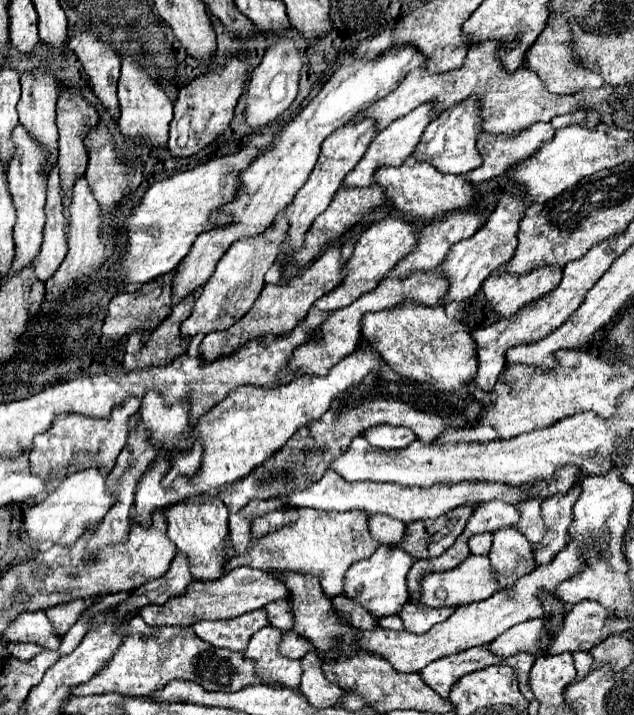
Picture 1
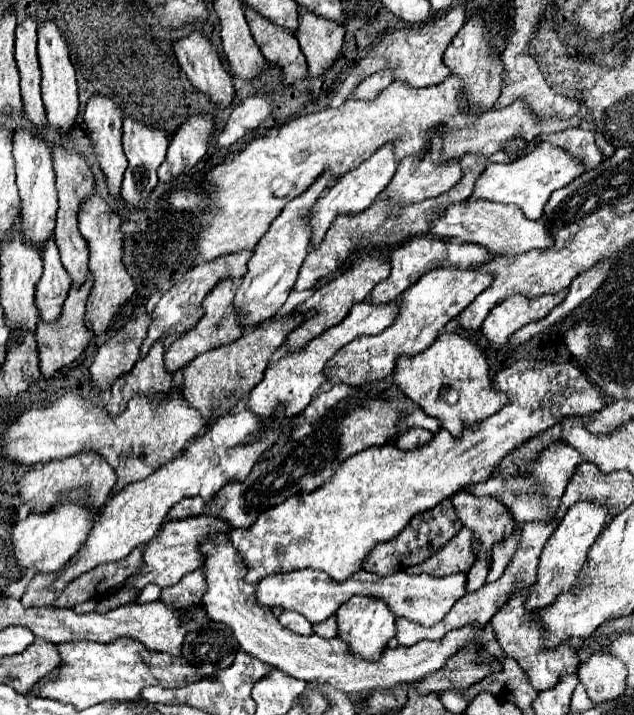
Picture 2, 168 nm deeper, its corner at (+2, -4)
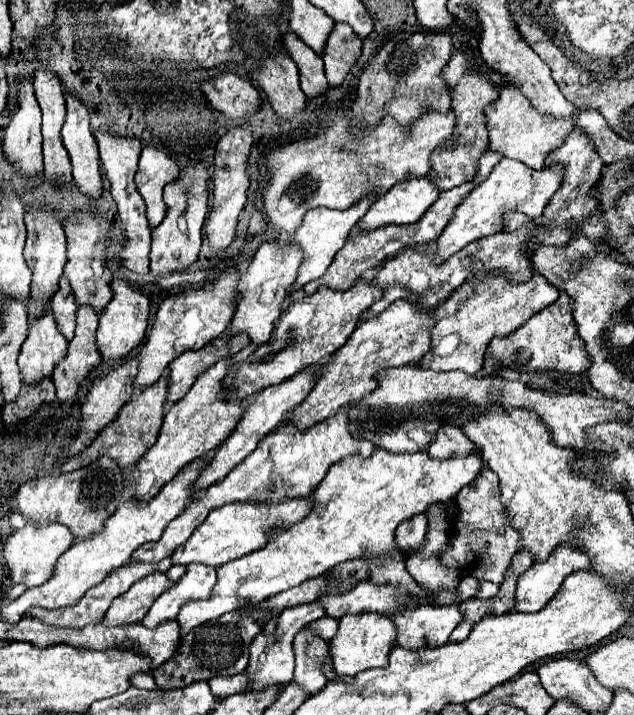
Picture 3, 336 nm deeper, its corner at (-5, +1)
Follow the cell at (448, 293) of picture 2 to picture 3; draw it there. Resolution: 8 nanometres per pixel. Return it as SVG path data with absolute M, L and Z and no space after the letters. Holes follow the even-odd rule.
M395 301L389 305L381 315L361 323L349 341L337 349L327 363L321 365L321 375L311 389L311 393L305 397L301 405L297 405L289 415L285 415L285 423L297 423L301 431L305 427L313 427L313 423L321 423L321 419L327 419L331 413L341 409L343 405L353 405L361 401L365 395L369 395L377 387L375 375L389 367L401 367L411 365L417 359L421 359L429 351L429 327L433 327L431 313L419 311L409 301Z

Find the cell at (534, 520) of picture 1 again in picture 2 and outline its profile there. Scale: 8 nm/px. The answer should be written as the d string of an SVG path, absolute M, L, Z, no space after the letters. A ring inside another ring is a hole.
M516 522L514 530L492 546L492 554L490 554L492 556L492 566L490 566L490 574L488 574L486 582L494 582L502 576L504 568L510 564L514 552L520 546L520 534L522 534L522 524Z

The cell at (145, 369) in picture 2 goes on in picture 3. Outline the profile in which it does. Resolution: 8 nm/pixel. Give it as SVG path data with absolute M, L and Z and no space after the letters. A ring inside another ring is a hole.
M161 379L151 387L145 387L141 391L135 391L131 401L119 411L119 419L115 419L97 439L95 443L83 453L77 455L77 459L69 459L61 465L63 473L69 471L77 471L81 467L87 467L89 463L93 463L93 459L99 459L101 455L109 455L111 459L117 461L117 465L121 469L127 469L129 465L135 465L149 447L153 447L153 443L157 441L159 429L161 429L161 419L163 419L163 407L165 407L165 399L167 399L167 381Z

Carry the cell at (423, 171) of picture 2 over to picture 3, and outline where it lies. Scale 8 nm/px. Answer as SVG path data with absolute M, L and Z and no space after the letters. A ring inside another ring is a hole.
M429 177L405 179L381 195L373 207L369 207L365 219L359 219L355 229L373 231L385 225L417 223L437 197L439 189L431 183Z

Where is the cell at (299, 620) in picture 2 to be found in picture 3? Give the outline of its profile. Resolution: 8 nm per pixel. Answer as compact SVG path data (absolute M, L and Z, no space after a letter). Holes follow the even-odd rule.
M301 629L295 637L293 649L297 661L295 679L297 683L301 683L301 687L305 687L307 697L311 697L327 683L325 675L321 673L321 667L325 665L325 659L329 655L327 641L313 635L309 629Z

